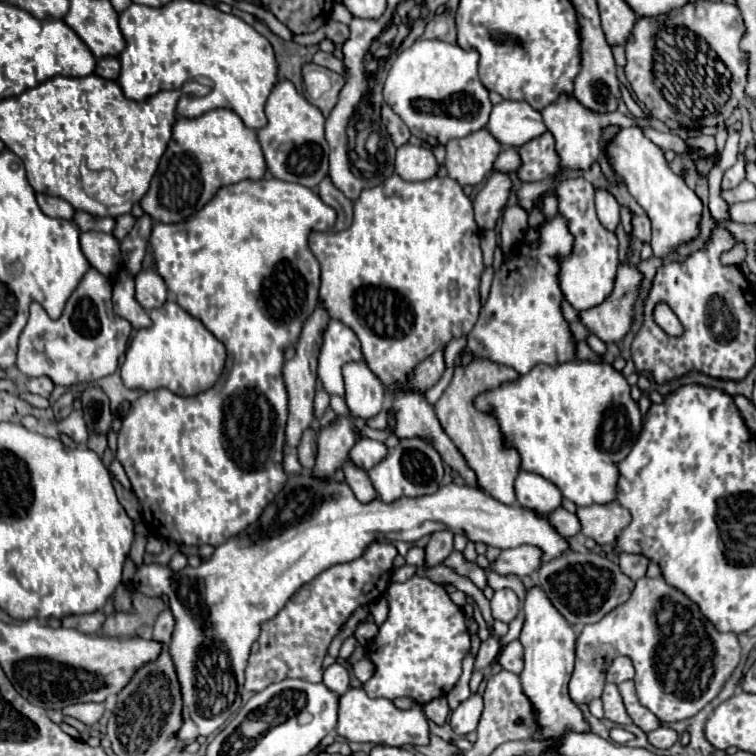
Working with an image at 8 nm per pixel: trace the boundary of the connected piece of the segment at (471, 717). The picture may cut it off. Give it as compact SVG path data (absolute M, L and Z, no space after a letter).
M472 694L466 702L462 702L450 714L450 726L458 736L464 736L464 734L476 730L480 714L482 714L482 696Z

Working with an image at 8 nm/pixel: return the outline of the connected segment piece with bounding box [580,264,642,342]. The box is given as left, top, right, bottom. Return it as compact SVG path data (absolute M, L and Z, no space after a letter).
M632 264L620 266L612 294L602 304L582 310L580 322L602 342L620 342L634 320L634 302L640 280L642 274Z

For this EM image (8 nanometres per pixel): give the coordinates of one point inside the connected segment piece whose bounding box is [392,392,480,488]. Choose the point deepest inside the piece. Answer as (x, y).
(415, 417)

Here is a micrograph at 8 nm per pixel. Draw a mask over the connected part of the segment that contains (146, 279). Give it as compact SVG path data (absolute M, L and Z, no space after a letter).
M142 270L136 274L136 300L146 308L158 308L168 300L168 288L158 272Z

